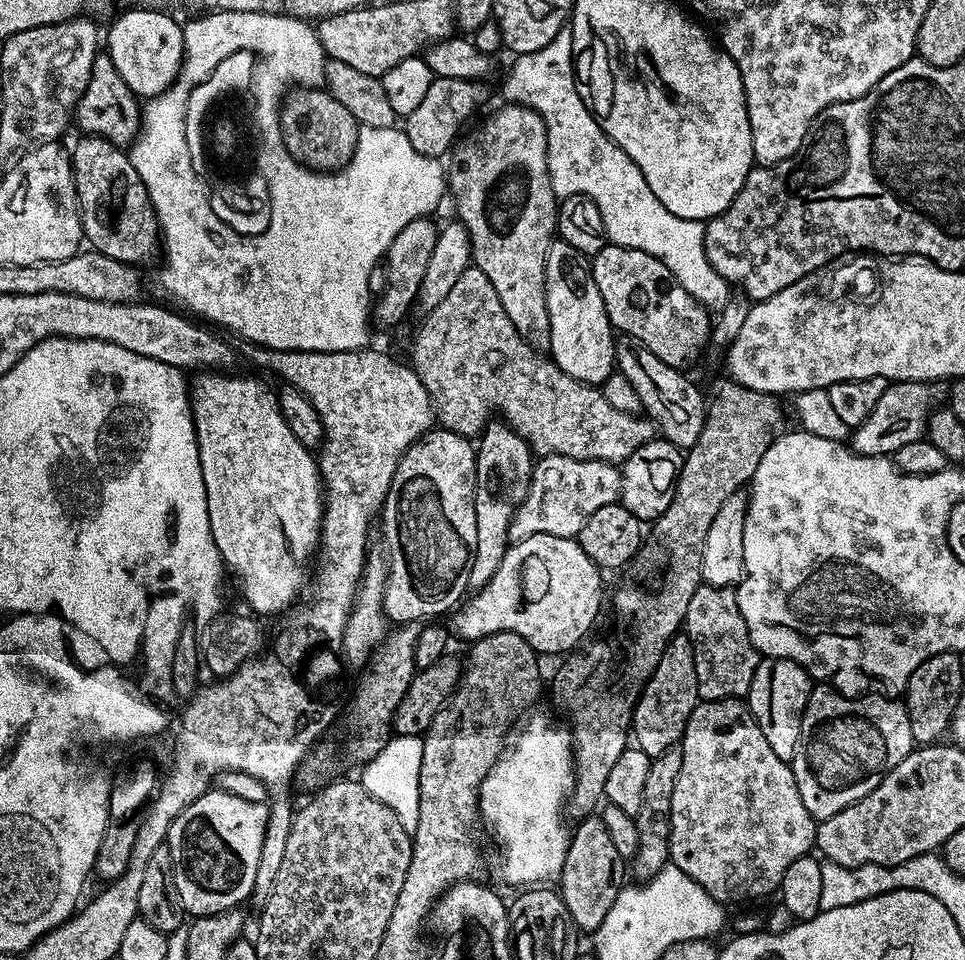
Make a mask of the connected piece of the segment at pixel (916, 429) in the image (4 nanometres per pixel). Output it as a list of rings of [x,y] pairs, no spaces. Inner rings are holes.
[[[898,380],[889,383],[887,390],[878,398],[878,406],[870,410],[870,418],[859,424],[850,436],[850,447],[859,456],[891,457],[898,446],[921,439],[928,430],[928,417],[945,399],[943,383],[927,380]]]

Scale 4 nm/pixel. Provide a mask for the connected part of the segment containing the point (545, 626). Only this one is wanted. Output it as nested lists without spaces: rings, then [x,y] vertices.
[[[534,534],[530,538],[509,543],[502,563],[498,570],[494,570],[494,578],[490,578],[486,586],[475,589],[459,605],[458,610],[451,613],[451,635],[455,639],[457,636],[460,640],[475,642],[490,634],[513,632],[518,634],[518,638],[526,638],[526,642],[530,642],[536,653],[545,657],[571,653],[585,643],[584,635],[591,630],[592,623],[600,612],[600,603],[603,600],[605,603],[604,580],[600,576],[603,576],[600,567],[590,559],[586,550],[582,550],[579,539],[571,536]]]

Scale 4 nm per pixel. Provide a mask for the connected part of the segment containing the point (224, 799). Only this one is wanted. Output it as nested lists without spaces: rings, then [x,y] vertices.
[[[209,790],[203,792],[194,802],[190,802],[190,806],[186,806],[186,810],[182,810],[182,814],[178,814],[178,818],[174,818],[174,822],[168,831],[166,846],[170,850],[170,858],[174,862],[174,882],[178,886],[178,898],[182,902],[185,913],[189,917],[197,916],[213,916],[219,912],[229,912],[231,908],[243,905],[243,900],[247,901],[252,895],[252,887],[254,886],[254,874],[258,874],[258,858],[262,854],[262,838],[268,829],[268,804],[259,804],[258,802],[246,802],[246,798],[237,798],[235,794],[223,790]]]

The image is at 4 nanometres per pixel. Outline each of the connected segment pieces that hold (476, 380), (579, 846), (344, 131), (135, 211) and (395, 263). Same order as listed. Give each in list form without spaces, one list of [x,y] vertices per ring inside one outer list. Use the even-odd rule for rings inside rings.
[[[475,266],[465,268],[462,278],[458,278],[458,282],[454,282],[450,294],[446,294],[446,298],[442,298],[442,302],[438,302],[438,306],[434,306],[434,310],[427,313],[423,319],[424,325],[421,326],[420,333],[417,334],[416,341],[412,344],[410,366],[418,374],[422,386],[426,386],[439,423],[450,432],[456,432],[459,436],[469,438],[479,437],[480,433],[484,431],[484,427],[488,425],[489,420],[493,419],[494,414],[499,413],[504,423],[509,424],[529,444],[537,457],[569,456],[579,460],[601,460],[607,464],[617,466],[623,465],[624,460],[630,458],[630,454],[634,454],[634,450],[638,450],[657,435],[657,425],[649,420],[647,415],[631,416],[630,414],[622,414],[622,410],[616,410],[614,406],[610,406],[610,402],[606,402],[604,393],[599,387],[570,378],[556,365],[555,360],[549,358],[545,353],[536,352],[526,342],[522,342],[518,330],[514,330],[514,322],[510,322],[506,310],[502,310],[502,301],[498,299],[498,290],[494,290],[494,282],[490,282],[490,278],[486,278],[486,274],[482,274],[482,270],[478,270]]]
[[[593,814],[579,821],[568,842],[558,891],[566,902],[566,910],[570,910],[570,918],[581,933],[592,934],[598,926],[602,926],[602,918],[606,918],[610,906],[614,906],[614,898],[618,898],[620,889],[625,887],[624,872],[626,876],[626,862],[614,847],[610,830],[606,830],[603,819]]]
[[[295,87],[285,95],[278,113],[281,143],[293,161],[319,172],[333,172],[344,168],[353,157],[360,125],[326,90]]]
[[[101,136],[79,137],[76,149],[71,149],[72,173],[80,203],[84,240],[97,252],[120,263],[140,266],[143,260],[159,253],[162,233],[150,194],[134,170],[131,155],[121,145]]]
[[[420,216],[414,222],[402,226],[398,230],[398,238],[390,242],[388,254],[382,261],[382,272],[384,268],[384,293],[380,297],[375,297],[370,308],[370,316],[380,328],[392,328],[395,324],[400,324],[408,316],[408,311],[414,308],[420,295],[420,287],[426,276],[426,266],[430,262],[430,254],[434,251],[434,242],[438,224],[435,219],[427,216]]]

